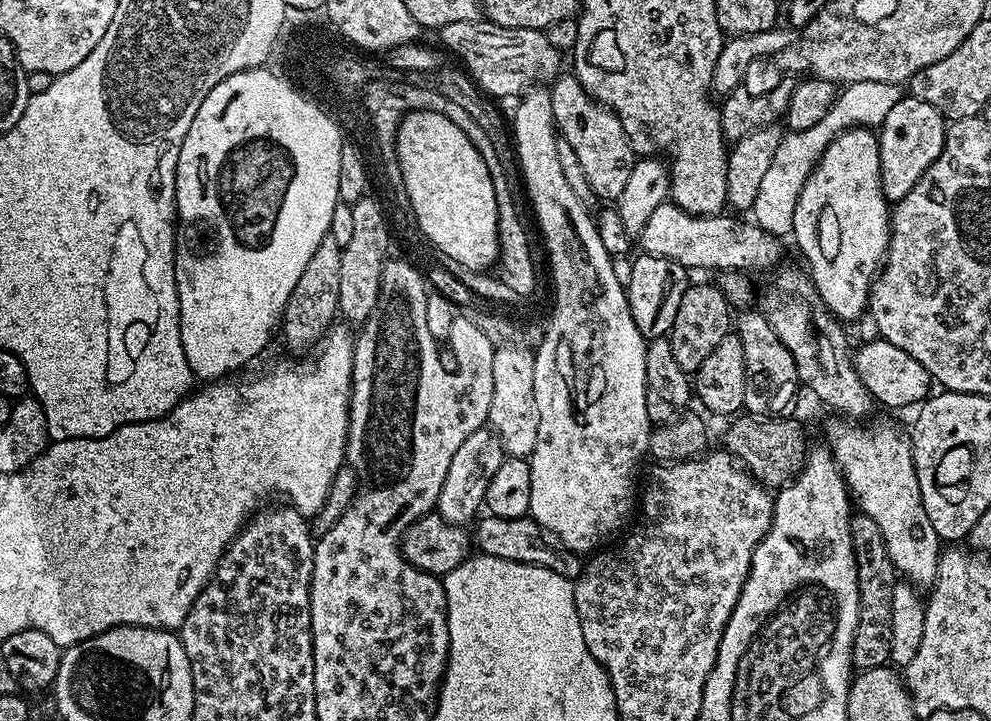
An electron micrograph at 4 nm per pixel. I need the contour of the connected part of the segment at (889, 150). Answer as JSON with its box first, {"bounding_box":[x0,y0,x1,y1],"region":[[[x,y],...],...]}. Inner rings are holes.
{"bounding_box":[879,94,946,202],"region":[[[911,94],[901,95],[899,102],[890,109],[890,114],[879,126],[880,181],[885,200],[895,202],[906,198],[918,183],[918,178],[930,170],[930,166],[942,154],[946,118],[930,102]]]}

